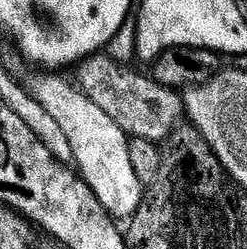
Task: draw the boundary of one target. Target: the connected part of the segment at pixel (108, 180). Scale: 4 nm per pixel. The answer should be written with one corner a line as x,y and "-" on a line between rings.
36,71
26,80
26,88
30,96
46,109
62,127
63,134
73,148
73,159
84,182
96,193
96,198
102,207
113,218
131,218
136,208
140,206
146,192
145,186
140,186
140,177
136,174
136,165
132,162
132,149
129,136
118,127
110,116
106,115
97,104
92,103
86,94
70,80
59,77
56,71

